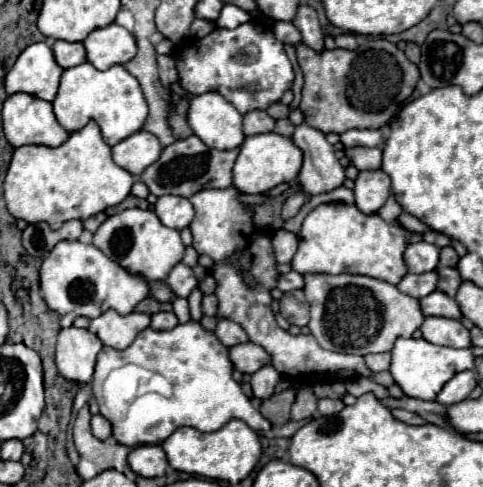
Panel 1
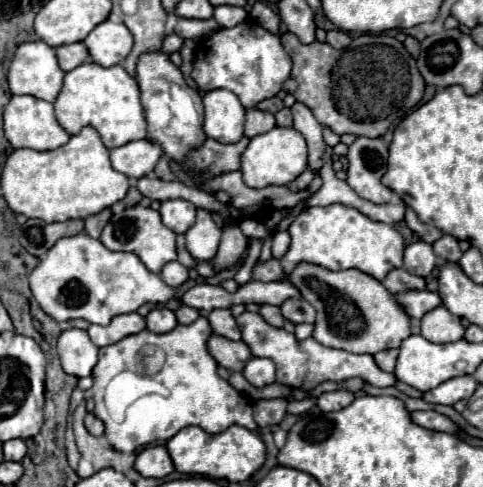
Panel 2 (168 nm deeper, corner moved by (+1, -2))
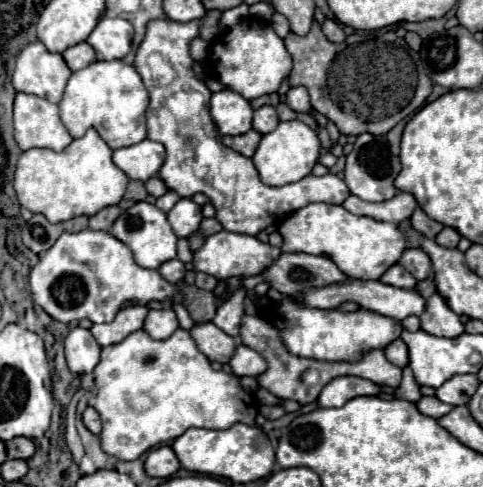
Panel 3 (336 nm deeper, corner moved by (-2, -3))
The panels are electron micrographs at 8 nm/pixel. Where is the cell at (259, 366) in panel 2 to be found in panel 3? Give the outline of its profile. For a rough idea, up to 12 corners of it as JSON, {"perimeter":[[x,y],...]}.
{"perimeter":[[238,345],[230,367],[240,377],[258,377],[266,359]]}

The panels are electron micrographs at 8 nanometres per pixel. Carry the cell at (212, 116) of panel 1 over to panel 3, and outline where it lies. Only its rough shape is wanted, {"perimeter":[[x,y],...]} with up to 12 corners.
{"perimeter":[[230,89],[212,93],[220,135],[252,129],[250,101]]}

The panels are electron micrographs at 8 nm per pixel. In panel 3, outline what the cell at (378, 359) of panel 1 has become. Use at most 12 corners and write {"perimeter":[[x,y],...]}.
{"perimeter":[[402,339],[384,347],[384,355],[400,369],[408,363],[408,349]]}

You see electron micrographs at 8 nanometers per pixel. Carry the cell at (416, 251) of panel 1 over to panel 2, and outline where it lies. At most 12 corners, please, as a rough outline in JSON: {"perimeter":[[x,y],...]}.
{"perimeter":[[427,242],[405,248],[403,268],[417,276],[429,276],[437,256]]}

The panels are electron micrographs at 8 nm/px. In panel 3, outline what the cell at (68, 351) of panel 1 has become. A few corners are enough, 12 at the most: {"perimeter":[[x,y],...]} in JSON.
{"perimeter":[[76,327],[64,339],[68,369],[92,373],[100,345],[88,329]]}

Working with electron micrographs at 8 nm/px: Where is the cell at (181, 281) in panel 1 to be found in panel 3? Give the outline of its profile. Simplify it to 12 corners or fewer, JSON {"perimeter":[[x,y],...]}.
{"perimeter":[[178,259],[160,265],[168,283],[176,285],[184,279],[186,267]]}

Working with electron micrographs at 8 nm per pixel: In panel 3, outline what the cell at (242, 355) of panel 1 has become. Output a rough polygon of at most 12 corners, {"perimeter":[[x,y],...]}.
{"perimeter":[[196,323],[198,349],[218,363],[228,363],[236,339],[214,323]]}

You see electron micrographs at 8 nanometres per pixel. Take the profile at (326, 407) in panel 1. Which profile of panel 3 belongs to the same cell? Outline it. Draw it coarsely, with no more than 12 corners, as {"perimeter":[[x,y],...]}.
{"perimeter":[[338,377],[322,389],[320,407],[342,407],[378,395],[368,379]]}

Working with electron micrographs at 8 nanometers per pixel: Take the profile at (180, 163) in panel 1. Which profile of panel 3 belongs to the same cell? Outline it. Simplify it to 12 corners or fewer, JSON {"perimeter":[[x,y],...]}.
{"perimeter":[[256,131],[222,137],[232,151],[252,157],[260,137]]}

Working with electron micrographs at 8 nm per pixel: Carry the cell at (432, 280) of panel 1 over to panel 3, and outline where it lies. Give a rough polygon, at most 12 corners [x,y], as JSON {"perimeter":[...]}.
{"perimeter":[[392,265],[380,281],[414,289],[416,279],[400,265]]}

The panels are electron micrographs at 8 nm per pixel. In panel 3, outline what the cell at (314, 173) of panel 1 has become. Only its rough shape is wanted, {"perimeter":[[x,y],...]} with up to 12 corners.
{"perimeter":[[292,87],[286,103],[296,113],[314,113],[308,91]]}

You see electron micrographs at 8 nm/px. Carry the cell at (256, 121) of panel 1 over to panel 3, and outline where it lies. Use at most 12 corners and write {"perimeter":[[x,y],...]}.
{"perimeter":[[276,109],[254,111],[252,129],[266,135],[278,127]]}

